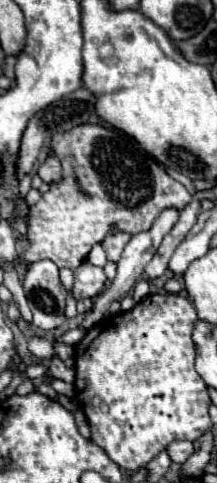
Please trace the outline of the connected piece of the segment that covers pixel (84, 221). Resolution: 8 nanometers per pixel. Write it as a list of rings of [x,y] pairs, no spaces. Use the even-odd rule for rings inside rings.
[[[86,123],[64,133],[56,133],[50,143],[50,155],[60,159],[62,179],[50,183],[50,189],[40,197],[40,201],[34,207],[30,207],[30,215],[26,219],[28,247],[20,255],[20,259],[26,263],[52,259],[58,267],[68,267],[74,271],[86,261],[90,249],[96,243],[102,243],[112,229],[130,235],[142,233],[152,227],[152,223],[164,209],[174,207],[182,211],[192,201],[192,195],[186,191],[184,185],[174,181],[148,153],[140,149],[140,145],[132,137],[114,127]]]

